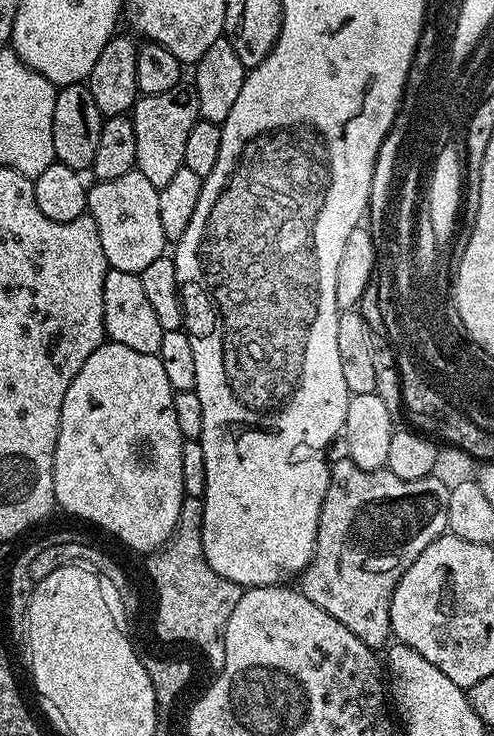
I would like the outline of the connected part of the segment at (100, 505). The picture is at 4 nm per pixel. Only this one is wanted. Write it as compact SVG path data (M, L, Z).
M105 342L99 348L95 348L70 382L62 402L60 429L52 467L57 505L67 505L72 512L92 517L92 520L107 525L107 528L112 529L113 532L120 532L120 536L123 536L124 540L128 540L129 544L135 544L138 548L149 548L158 540L162 540L165 532L168 532L168 529L172 527L172 522L176 519L176 510L186 498L184 491L184 441L186 437L178 424L178 414L174 414L173 391L174 389L170 386L170 378L166 378L166 370L162 370L159 355L142 354L138 350L130 350L130 346L111 342Z

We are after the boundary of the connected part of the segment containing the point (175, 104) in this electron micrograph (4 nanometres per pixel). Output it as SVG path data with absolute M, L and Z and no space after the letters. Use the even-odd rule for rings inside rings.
M180 91L140 96L130 112L136 139L136 168L146 174L146 178L150 178L157 190L166 186L166 182L170 182L170 178L174 178L174 174L183 165L186 138L198 119L193 97Z

